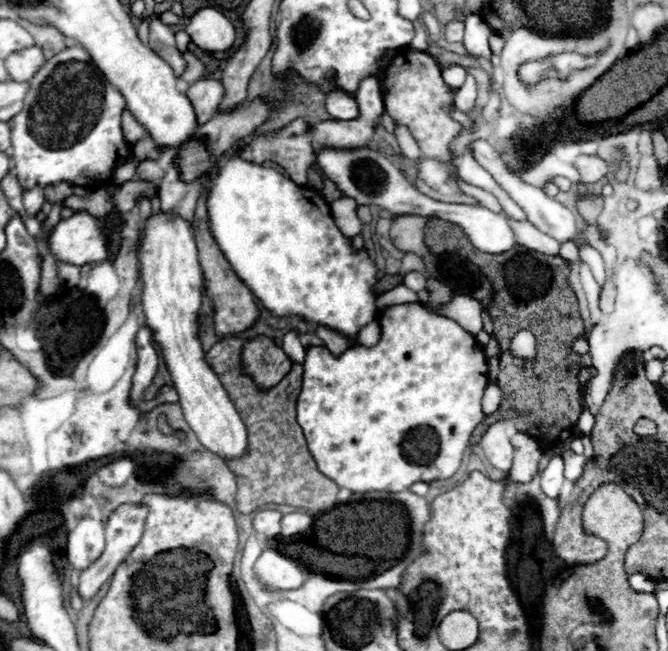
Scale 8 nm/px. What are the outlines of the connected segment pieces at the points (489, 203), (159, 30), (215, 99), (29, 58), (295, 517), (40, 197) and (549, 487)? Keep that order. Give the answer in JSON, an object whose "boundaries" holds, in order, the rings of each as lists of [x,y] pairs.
{"boundaries":[[[[458,179],[458,185],[460,185],[460,189],[462,189],[466,195],[476,197],[484,207],[488,207],[488,209],[492,209],[492,211],[496,211],[496,213],[502,213],[502,207],[500,207],[500,203],[498,203],[498,199],[496,199],[494,195],[490,195],[490,193],[486,193],[486,191],[474,187],[474,185],[468,185],[468,183],[464,183],[464,181],[460,181],[460,179]]],[[[154,19],[150,23],[150,47],[154,53],[158,53],[164,61],[168,61],[168,65],[174,69],[176,77],[180,77],[186,69],[186,61],[182,57],[182,53],[176,49],[176,41],[174,41],[174,31],[164,25],[160,19]]],[[[200,79],[190,85],[186,97],[196,109],[198,125],[204,125],[204,121],[208,121],[208,117],[212,117],[212,113],[216,113],[220,107],[224,97],[224,85],[218,79]]],[[[26,47],[22,51],[16,51],[12,55],[6,57],[6,69],[10,73],[10,79],[18,81],[18,83],[24,83],[24,81],[30,81],[34,77],[34,73],[44,65],[44,55],[42,55],[42,49],[40,47]]],[[[294,511],[282,517],[280,525],[282,525],[282,535],[284,537],[292,537],[298,533],[304,533],[308,529],[308,525],[312,525],[312,515],[304,513],[304,511]]],[[[36,185],[36,187],[28,189],[28,191],[24,191],[22,201],[24,201],[24,209],[26,209],[26,213],[34,217],[34,215],[40,211],[42,203],[46,201],[46,199],[44,199],[44,191],[42,191],[42,187]]],[[[554,455],[548,467],[542,471],[542,491],[548,497],[560,497],[562,485],[564,485],[564,463],[560,455]]]]}

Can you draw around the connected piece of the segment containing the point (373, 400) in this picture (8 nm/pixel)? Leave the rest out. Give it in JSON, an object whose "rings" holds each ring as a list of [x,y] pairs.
{"rings":[[[406,303],[406,305],[392,305],[386,309],[378,311],[378,323],[380,323],[380,341],[374,347],[364,347],[360,343],[350,345],[342,355],[334,357],[324,345],[320,347],[310,347],[306,351],[304,359],[304,373],[302,373],[302,391],[296,401],[296,411],[298,411],[298,425],[304,431],[308,451],[314,457],[318,471],[332,479],[338,487],[346,487],[352,493],[370,493],[370,491],[404,491],[416,481],[436,481],[436,479],[448,479],[452,477],[462,461],[464,447],[470,443],[472,431],[482,423],[484,413],[482,413],[482,393],[488,385],[488,365],[486,365],[486,355],[482,345],[470,335],[464,327],[460,327],[456,321],[430,313],[426,311],[420,303]]]}

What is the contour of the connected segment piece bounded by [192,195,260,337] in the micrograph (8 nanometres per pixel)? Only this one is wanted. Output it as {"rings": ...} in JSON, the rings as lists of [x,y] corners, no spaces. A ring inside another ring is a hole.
{"rings":[[[200,195],[200,199],[198,199],[192,225],[196,229],[196,245],[198,245],[198,253],[200,253],[200,265],[202,265],[202,271],[204,271],[204,279],[206,279],[206,295],[214,301],[216,335],[226,337],[226,335],[234,335],[234,333],[242,333],[242,331],[250,329],[256,323],[256,319],[260,317],[260,311],[254,303],[252,291],[230,269],[230,263],[220,253],[218,243],[210,235],[210,225],[208,225],[208,215],[206,215],[206,195]]]}

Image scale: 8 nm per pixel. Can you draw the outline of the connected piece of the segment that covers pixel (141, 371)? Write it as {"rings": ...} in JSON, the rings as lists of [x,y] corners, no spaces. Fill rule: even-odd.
{"rings":[[[148,327],[140,329],[136,337],[136,347],[138,347],[138,365],[130,387],[130,403],[134,407],[138,407],[144,401],[144,391],[152,383],[158,369],[158,351],[152,341],[152,331]]]}

